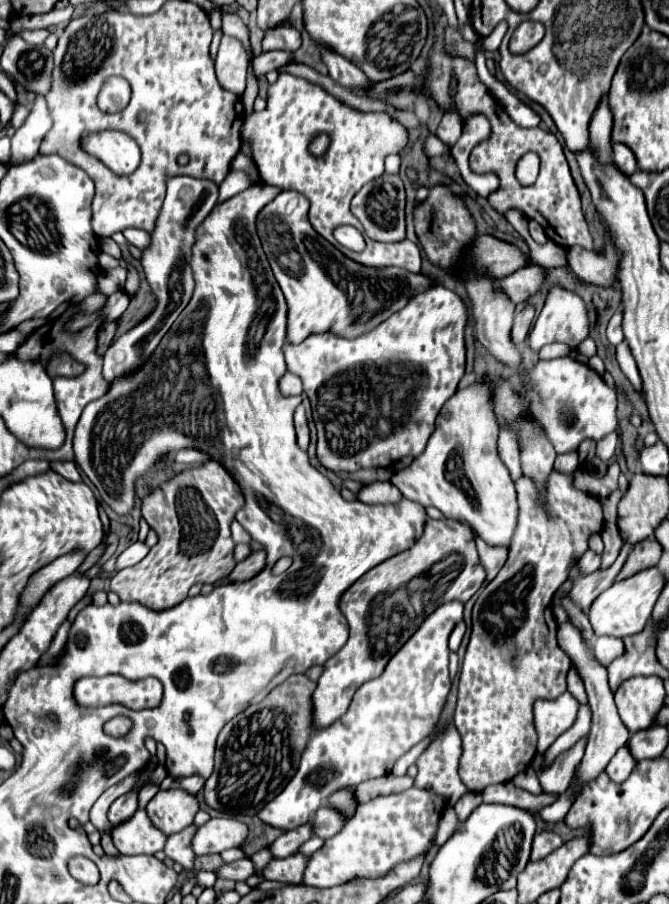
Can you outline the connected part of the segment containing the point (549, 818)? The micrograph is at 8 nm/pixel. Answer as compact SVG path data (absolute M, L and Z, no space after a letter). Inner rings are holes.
M565 794L563 800L557 800L555 804L545 806L543 810L539 810L539 816L541 816L545 822L559 822L559 820L565 818L565 814L567 814L569 808L571 808L571 804L573 804L573 798L571 798L569 794Z

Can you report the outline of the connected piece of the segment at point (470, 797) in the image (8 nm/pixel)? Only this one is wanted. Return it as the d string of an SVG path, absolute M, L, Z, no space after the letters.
M468 792L465 796L462 796L454 806L458 819L460 821L466 820L482 802L483 798L479 792Z

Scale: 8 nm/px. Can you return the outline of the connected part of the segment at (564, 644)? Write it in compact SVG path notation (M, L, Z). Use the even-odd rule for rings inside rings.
M567 622L567 624L561 624L557 632L557 640L559 646L569 654L571 662L579 668L581 672L581 678L585 682L585 690L587 690L587 698L589 698L589 706L591 706L591 712L593 712L593 722L591 722L591 732L589 732L589 742L587 742L587 748L585 748L585 756L581 760L581 764L577 766L575 770L575 776L577 776L577 790L573 792L573 796L577 798L583 788L593 782L593 778L597 778L605 766L609 764L609 760L613 758L615 750L621 748L627 738L629 738L629 730L625 730L625 724L621 722L619 714L617 714L617 708L615 708L615 702L613 702L613 694L609 690L609 684L607 684L607 670L603 666L597 666L597 660L593 658L593 652L587 650L581 642L581 634L579 630Z

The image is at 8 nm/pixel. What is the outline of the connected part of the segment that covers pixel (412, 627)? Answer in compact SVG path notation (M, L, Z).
M441 518L427 520L423 536L407 552L395 554L377 568L363 574L339 600L339 608L349 622L349 640L323 664L323 672L313 692L313 728L325 730L349 710L357 688L381 676L389 658L417 632L421 622L437 606L459 600L467 602L485 582L485 570L475 548L475 534L467 524Z

